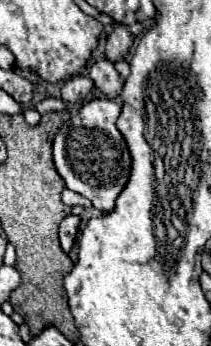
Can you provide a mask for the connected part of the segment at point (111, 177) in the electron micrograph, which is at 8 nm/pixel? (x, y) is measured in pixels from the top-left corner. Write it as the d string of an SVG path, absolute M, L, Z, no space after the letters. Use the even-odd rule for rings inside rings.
M97 98L87 102L69 122L65 122L59 132L55 134L53 140L53 160L55 160L55 168L59 172L59 176L63 178L65 186L85 198L91 200L91 204L97 210L103 212L111 212L111 208L115 206L115 198L119 196L119 192L123 190L123 184L127 182L129 176L129 168L131 168L131 156L127 150L127 144L121 136L121 132L117 130L115 122L121 114L121 104L117 100L109 100L109 98Z

